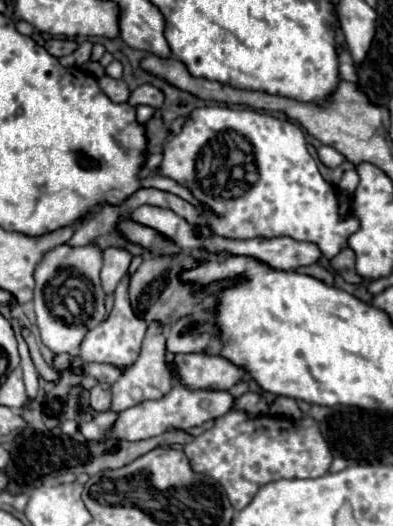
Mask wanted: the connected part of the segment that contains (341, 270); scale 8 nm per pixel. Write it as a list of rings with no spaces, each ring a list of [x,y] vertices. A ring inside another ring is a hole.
[[[347,246],[341,248],[341,252],[339,252],[333,260],[329,260],[329,264],[331,264],[331,268],[333,268],[345,282],[351,282],[351,284],[363,282],[363,278],[357,276],[357,272],[355,272],[355,254],[353,254],[351,248],[347,248]]]

